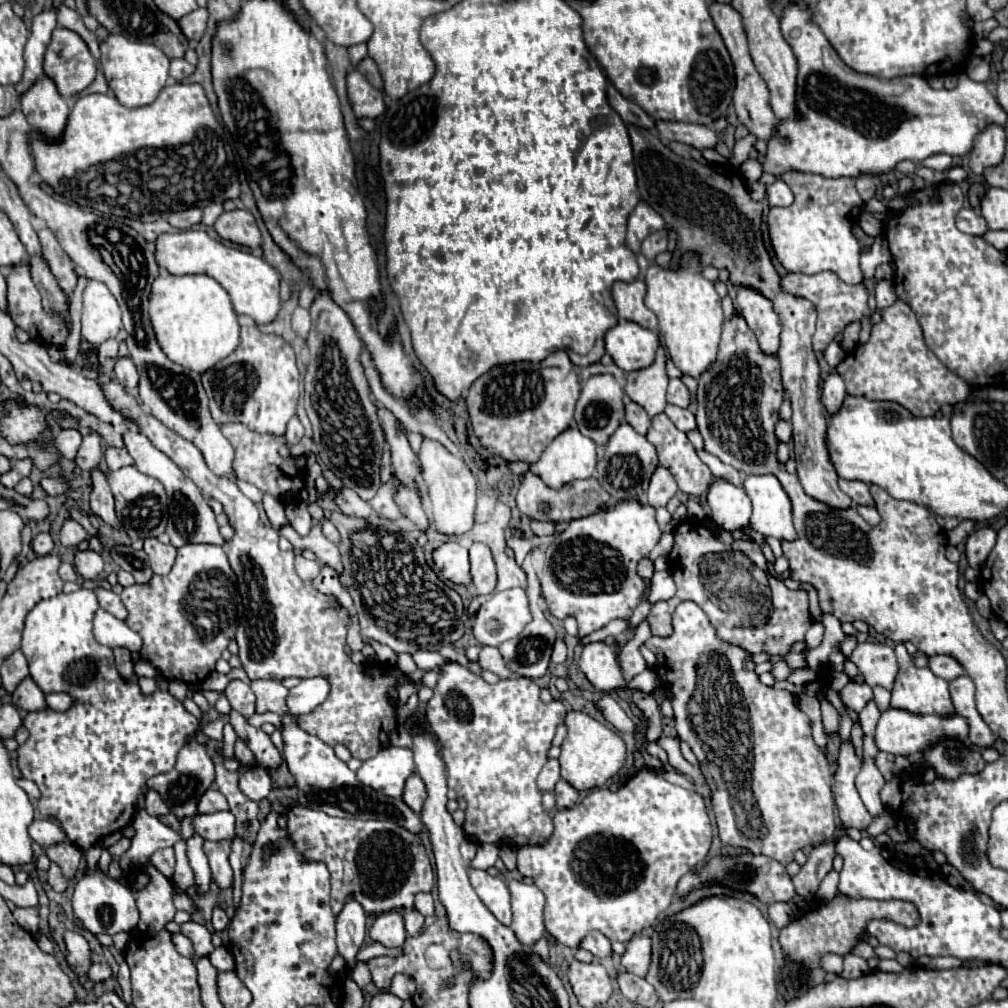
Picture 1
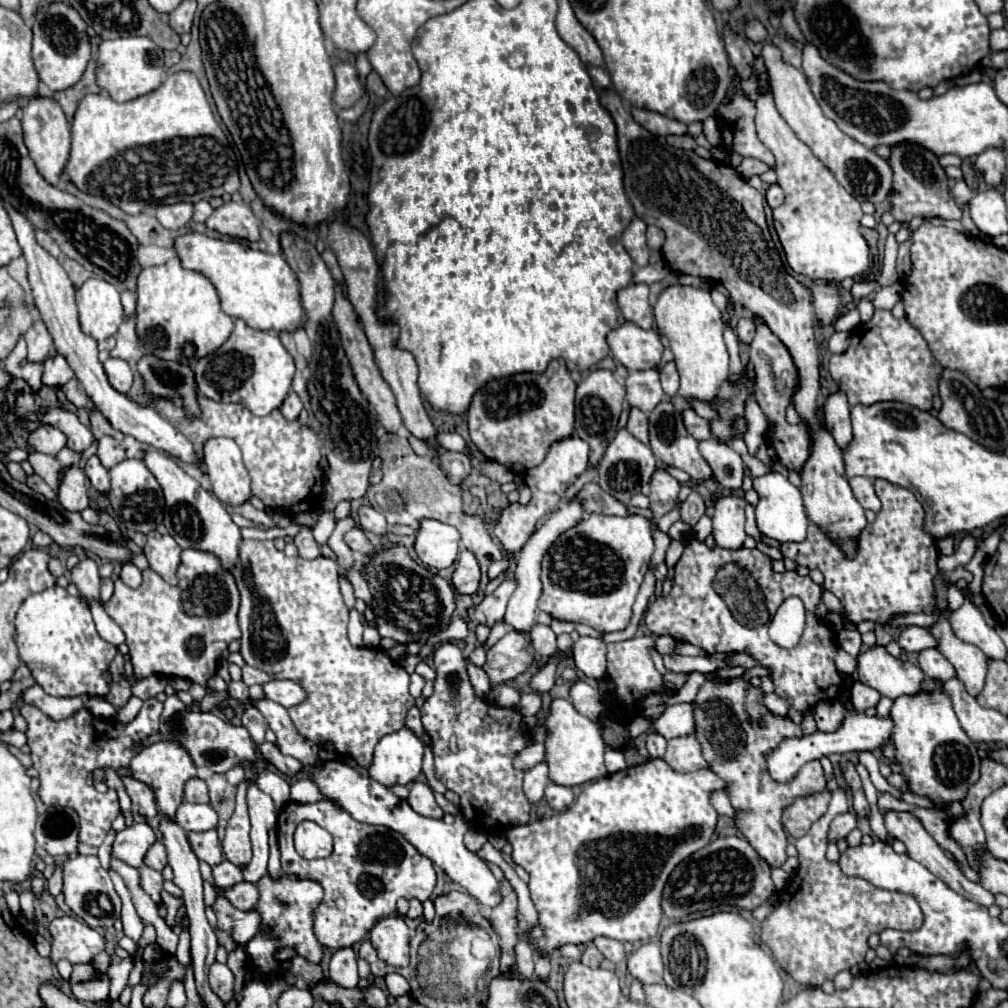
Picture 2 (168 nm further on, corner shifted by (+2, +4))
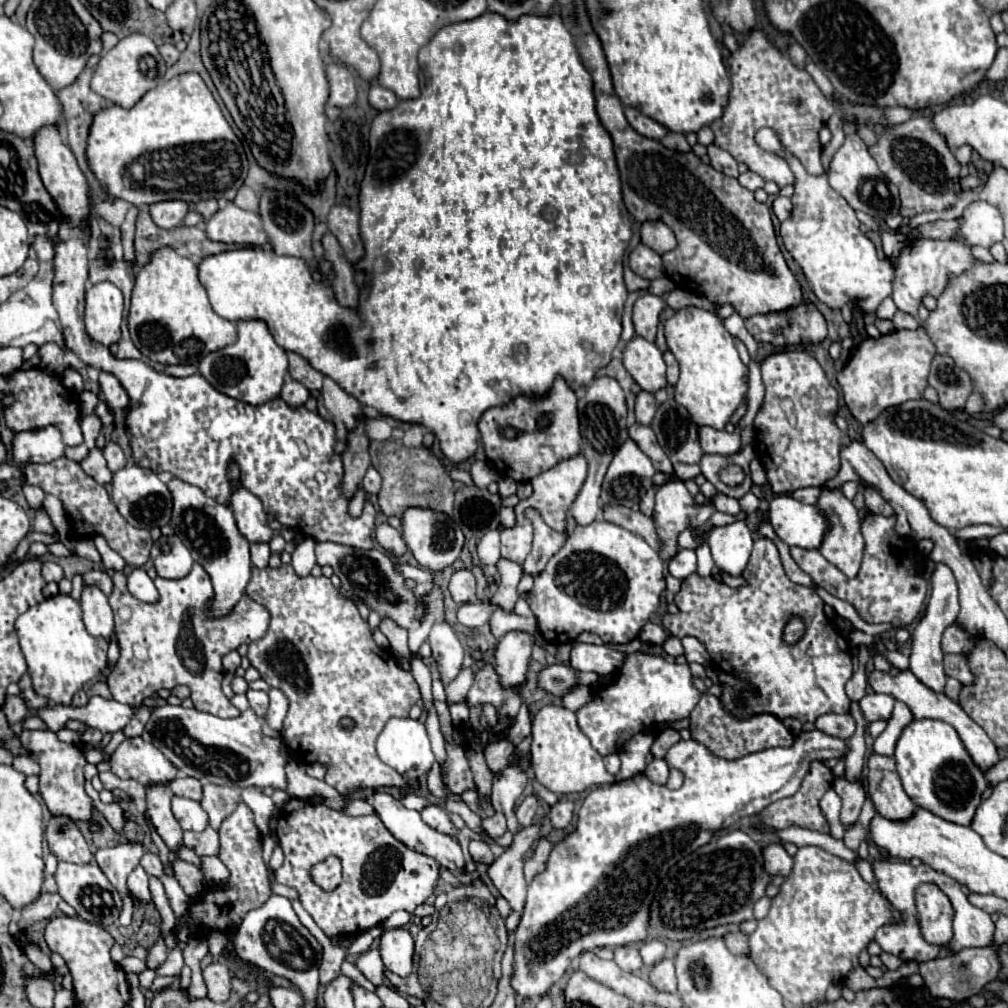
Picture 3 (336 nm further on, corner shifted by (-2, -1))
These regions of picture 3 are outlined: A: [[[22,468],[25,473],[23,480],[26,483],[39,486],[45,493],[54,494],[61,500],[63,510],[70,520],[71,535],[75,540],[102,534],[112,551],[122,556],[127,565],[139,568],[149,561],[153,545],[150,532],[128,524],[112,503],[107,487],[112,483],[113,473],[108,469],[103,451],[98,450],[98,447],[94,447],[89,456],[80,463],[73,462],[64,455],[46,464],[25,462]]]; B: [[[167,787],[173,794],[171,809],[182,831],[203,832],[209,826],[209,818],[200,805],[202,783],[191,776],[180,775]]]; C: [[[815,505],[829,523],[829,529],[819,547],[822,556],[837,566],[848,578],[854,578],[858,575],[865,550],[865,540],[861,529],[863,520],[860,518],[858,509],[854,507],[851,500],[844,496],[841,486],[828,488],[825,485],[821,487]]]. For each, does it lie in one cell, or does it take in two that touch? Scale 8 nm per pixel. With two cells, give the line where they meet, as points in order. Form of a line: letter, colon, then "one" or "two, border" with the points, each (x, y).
A: two, border (79, 463), (97, 483), (106, 487)
B: two, border (173, 796), (188, 797), (199, 802)
C: one

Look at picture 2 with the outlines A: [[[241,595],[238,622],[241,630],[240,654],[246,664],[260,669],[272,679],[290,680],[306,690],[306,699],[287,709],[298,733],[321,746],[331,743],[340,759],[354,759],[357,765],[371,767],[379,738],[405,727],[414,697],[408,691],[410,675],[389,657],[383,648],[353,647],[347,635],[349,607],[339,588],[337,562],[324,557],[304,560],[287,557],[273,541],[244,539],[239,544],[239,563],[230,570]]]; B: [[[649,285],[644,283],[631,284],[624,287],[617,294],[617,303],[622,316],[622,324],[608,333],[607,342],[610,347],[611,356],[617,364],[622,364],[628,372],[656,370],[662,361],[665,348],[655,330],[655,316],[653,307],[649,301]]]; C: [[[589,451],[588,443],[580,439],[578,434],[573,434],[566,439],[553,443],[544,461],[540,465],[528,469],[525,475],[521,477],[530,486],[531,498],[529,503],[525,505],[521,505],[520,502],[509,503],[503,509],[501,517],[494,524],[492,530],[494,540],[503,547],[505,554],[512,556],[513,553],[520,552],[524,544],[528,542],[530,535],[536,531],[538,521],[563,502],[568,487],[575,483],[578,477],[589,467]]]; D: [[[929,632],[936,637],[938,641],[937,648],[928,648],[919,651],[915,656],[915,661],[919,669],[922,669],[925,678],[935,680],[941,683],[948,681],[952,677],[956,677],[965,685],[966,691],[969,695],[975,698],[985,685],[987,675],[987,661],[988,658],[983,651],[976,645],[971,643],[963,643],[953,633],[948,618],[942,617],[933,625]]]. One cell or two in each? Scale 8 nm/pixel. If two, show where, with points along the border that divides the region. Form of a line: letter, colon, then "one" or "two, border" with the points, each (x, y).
A: one
B: two, border (622, 321), (633, 322), (644, 329), (653, 327)
C: one
D: two, border (937, 647), (937, 650), (953, 667), (955, 676)

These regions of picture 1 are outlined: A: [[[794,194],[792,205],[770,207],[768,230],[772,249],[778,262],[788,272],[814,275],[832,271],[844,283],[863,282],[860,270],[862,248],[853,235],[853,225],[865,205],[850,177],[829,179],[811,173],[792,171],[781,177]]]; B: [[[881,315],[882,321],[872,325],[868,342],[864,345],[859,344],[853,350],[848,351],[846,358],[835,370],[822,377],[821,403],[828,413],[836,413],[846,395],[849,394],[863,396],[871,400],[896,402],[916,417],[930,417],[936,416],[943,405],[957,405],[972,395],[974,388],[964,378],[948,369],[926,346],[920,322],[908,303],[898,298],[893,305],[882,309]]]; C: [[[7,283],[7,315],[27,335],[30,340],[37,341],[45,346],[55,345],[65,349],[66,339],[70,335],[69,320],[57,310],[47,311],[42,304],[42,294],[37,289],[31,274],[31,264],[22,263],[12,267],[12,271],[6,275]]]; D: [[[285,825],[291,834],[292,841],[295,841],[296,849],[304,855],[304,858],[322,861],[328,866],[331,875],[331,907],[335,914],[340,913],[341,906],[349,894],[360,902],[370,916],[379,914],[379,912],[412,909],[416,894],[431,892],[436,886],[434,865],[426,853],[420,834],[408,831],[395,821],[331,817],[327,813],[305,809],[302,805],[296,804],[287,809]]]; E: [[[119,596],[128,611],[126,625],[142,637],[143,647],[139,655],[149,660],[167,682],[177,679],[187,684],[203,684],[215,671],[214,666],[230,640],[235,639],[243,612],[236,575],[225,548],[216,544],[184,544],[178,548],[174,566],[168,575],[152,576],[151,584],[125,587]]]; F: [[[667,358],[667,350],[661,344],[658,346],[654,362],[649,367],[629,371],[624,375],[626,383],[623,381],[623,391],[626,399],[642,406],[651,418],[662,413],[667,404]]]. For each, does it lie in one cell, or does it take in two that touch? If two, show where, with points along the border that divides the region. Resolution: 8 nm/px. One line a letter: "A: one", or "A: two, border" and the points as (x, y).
A: one
B: two, border (835, 369), (842, 377), (847, 393)
C: one
D: one
E: one
F: one

